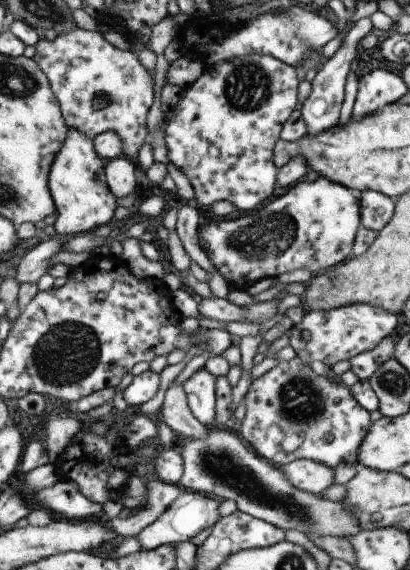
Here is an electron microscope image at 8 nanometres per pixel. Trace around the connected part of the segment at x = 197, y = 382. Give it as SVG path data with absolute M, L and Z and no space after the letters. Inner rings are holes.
M204 366L184 384L184 388L188 393L190 406L195 417L209 428L217 426L217 376L213 376Z

